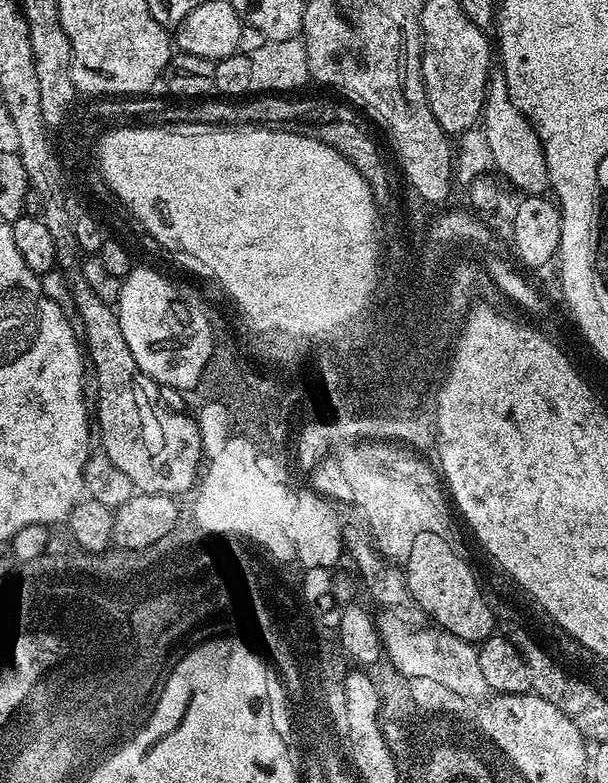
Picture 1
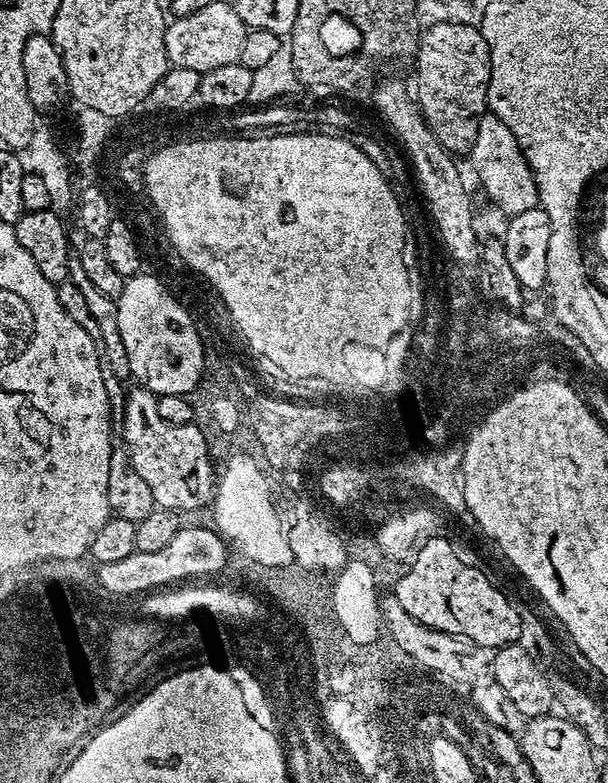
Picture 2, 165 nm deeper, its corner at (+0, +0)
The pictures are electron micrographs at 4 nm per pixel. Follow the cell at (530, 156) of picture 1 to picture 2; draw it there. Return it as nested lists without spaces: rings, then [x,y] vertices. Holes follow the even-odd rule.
[[[485,114],[482,122],[478,122],[478,138],[474,138],[470,159],[479,187],[482,192],[484,188],[489,202],[497,208],[497,213],[505,212],[505,217],[511,218],[518,214],[526,214],[526,210],[537,208],[540,195],[534,182],[534,174],[518,146],[518,138],[510,134],[510,126],[506,126],[502,118]]]

